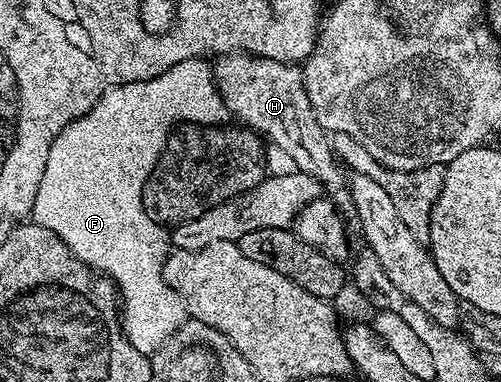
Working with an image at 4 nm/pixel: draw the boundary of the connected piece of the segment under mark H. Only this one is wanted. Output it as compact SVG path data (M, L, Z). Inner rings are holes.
M247 53L221 55L214 63L214 78L229 116L236 118L237 115L240 118L237 120L249 131L255 131L269 144L272 142L276 151L286 153L294 161L296 170L312 175L323 185L339 181L341 168L332 154L329 136L314 117L299 66L257 59Z

